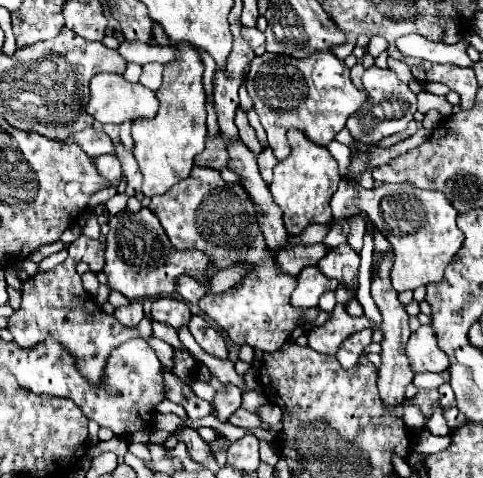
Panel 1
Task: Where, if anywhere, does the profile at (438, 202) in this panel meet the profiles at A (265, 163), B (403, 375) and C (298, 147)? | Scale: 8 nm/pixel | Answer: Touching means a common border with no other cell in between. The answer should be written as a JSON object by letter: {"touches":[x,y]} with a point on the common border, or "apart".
{"A":"apart","B":{"touches":[393,252]},"C":{"touches":[331,199]}}

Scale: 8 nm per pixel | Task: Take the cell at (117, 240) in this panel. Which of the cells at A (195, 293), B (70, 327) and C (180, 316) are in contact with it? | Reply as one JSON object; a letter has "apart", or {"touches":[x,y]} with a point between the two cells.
{"A":{"touches":[175,287]},"B":{"touches":[105,256]},"C":{"touches":[165,296]}}

